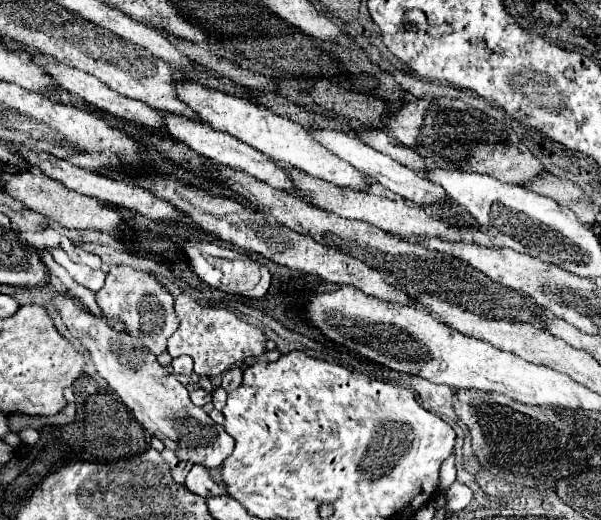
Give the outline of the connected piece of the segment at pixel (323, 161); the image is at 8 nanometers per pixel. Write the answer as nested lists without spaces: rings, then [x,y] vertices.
[[[191,81],[177,83],[177,95],[189,107],[193,107],[199,113],[199,117],[205,123],[209,123],[213,129],[229,133],[229,135],[237,137],[239,141],[259,149],[261,153],[265,153],[277,161],[289,163],[307,175],[313,175],[317,179],[329,181],[329,183],[339,185],[339,187],[355,189],[355,191],[367,191],[371,185],[371,179],[367,175],[363,175],[351,163],[339,159],[335,153],[331,153],[327,147],[323,147],[319,141],[315,141],[313,135],[305,127],[301,127],[299,123],[293,123],[285,117],[279,117],[279,115],[271,113],[269,109],[261,109],[251,101],[243,101],[243,99],[233,97],[233,95],[207,89],[207,87],[201,87],[197,83],[191,83]]]

